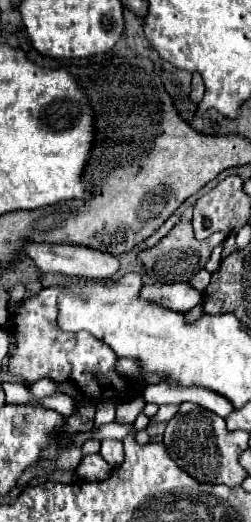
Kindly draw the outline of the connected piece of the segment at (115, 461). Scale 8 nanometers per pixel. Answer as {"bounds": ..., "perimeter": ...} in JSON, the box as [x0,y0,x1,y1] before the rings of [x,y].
{"bounds":[100,441,124,467],"perimeter":[[[102,441],[102,449],[100,449],[100,455],[112,465],[112,467],[116,467],[116,465],[120,465],[122,463],[122,459],[124,459],[124,451],[122,451],[122,441],[116,441],[116,443],[120,443],[120,447],[118,449],[114,449],[112,445],[114,445],[114,441]]]}

